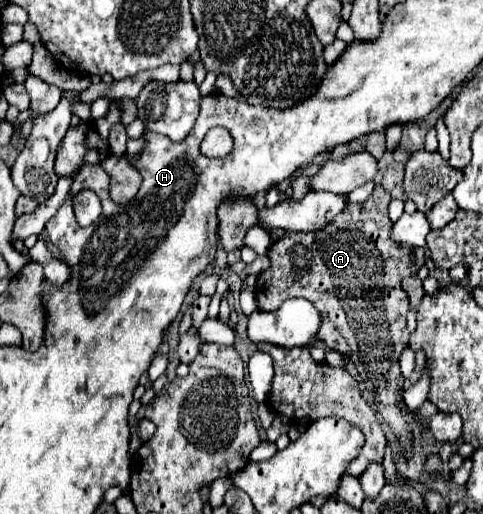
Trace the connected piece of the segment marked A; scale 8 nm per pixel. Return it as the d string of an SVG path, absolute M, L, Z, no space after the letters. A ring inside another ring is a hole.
M376 185L374 193L374 221L366 219L366 215L360 215L360 223L354 225L334 225L334 231L330 233L314 233L312 243L304 245L298 241L298 233L286 231L284 237L274 241L268 249L270 267L258 275L256 281L256 303L262 311L274 311L280 307L280 303L286 297L306 297L310 299L320 311L322 311L322 329L318 333L318 339L328 345L334 351L344 353L358 369L360 379L364 381L366 389L374 395L374 407L378 415L390 425L394 431L400 451L412 453L414 441L412 441L412 427L414 427L414 411L410 411L402 403L402 389L404 389L404 377L400 373L400 355L408 347L408 329L406 329L406 315L408 315L408 293L402 289L404 277L414 277L418 269L424 265L424 249L410 249L404 245L394 245L390 241L390 217L388 217L388 205L392 201L390 193Z

